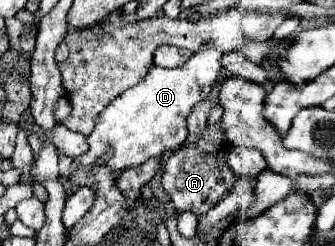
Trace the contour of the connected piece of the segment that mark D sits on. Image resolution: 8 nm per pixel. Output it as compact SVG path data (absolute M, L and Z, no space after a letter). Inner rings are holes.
M206 45L202 47L202 51L196 51L186 65L178 69L150 67L142 83L126 89L102 111L102 115L98 115L96 127L88 137L90 149L74 159L74 167L84 167L86 171L90 171L98 161L102 161L102 165L106 165L112 173L118 173L138 167L156 155L176 151L188 135L188 113L194 105L208 97L212 85L222 71L220 59L222 53L214 49L214 45ZM108 149L112 149L112 155L108 159L102 159L104 155L108 155Z

